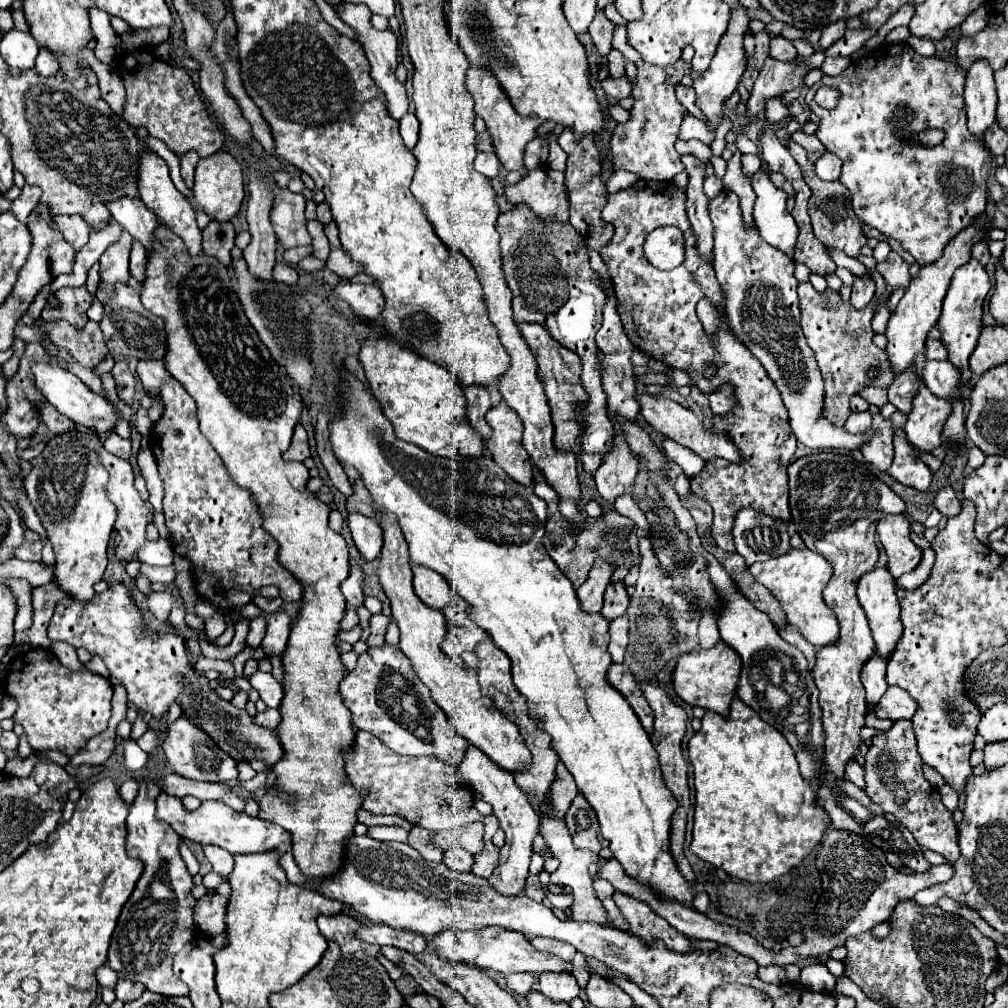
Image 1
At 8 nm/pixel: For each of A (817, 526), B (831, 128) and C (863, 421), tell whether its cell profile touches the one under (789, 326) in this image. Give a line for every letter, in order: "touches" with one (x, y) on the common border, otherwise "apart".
A: touches (833, 449)
B: apart
C: touches (854, 433)

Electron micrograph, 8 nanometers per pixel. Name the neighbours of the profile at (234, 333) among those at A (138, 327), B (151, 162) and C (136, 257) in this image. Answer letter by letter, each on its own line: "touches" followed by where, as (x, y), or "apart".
A: touches (161, 318)
B: touches (181, 238)
C: touches (145, 267)

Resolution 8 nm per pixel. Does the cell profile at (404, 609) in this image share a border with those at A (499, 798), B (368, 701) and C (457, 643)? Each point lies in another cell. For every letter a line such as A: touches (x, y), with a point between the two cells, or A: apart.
A: touches (491, 758)
B: touches (431, 696)
C: touches (445, 636)

